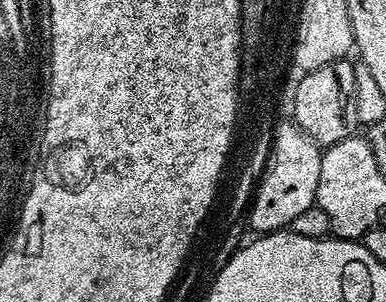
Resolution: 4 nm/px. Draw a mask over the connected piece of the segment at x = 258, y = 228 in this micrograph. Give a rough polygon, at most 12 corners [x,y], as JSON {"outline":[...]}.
{"outline":[[276,125],[247,212],[257,234],[288,229],[317,199],[322,149]]}

